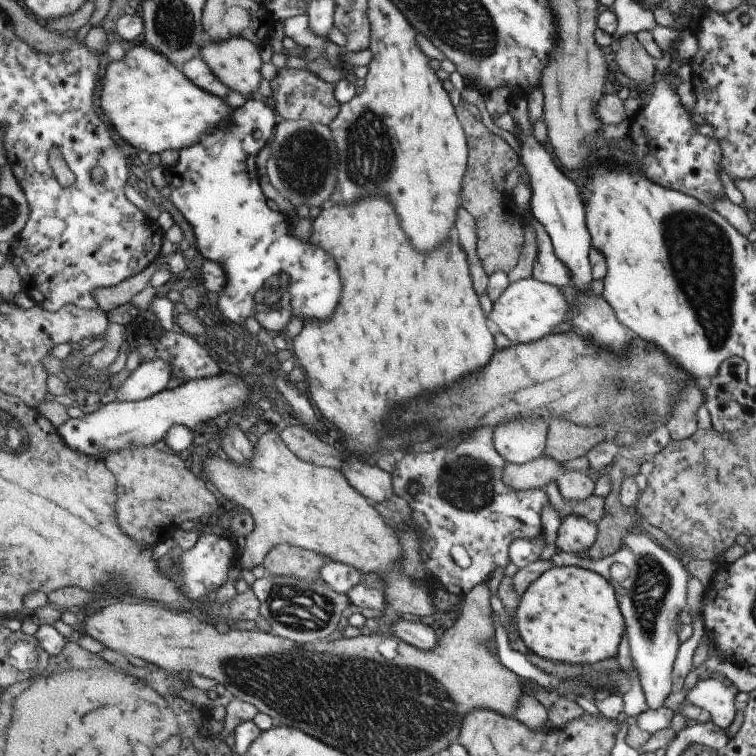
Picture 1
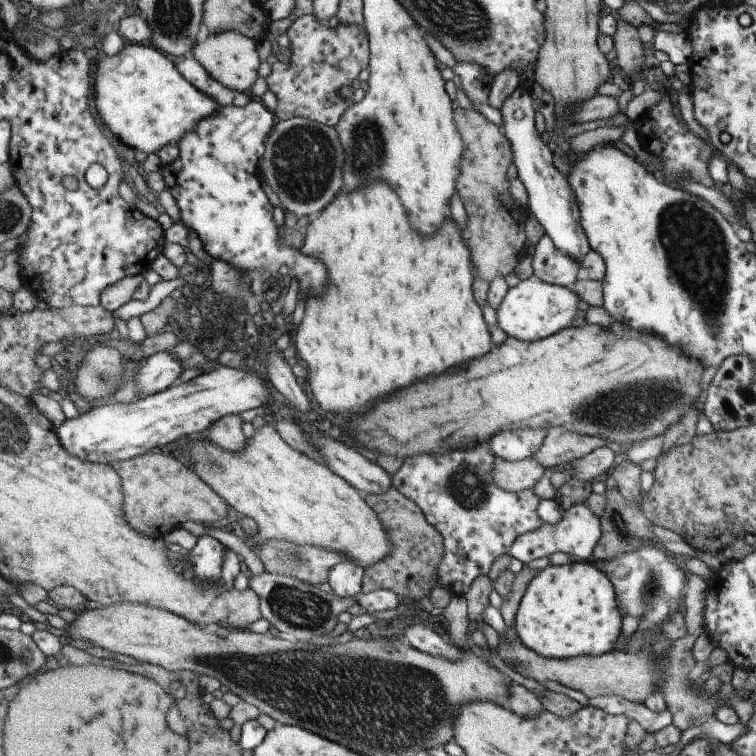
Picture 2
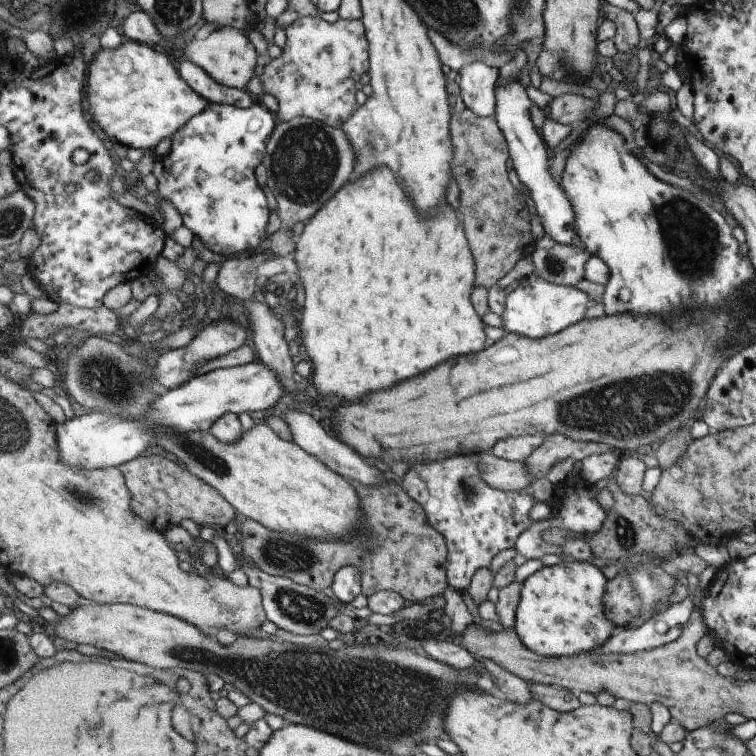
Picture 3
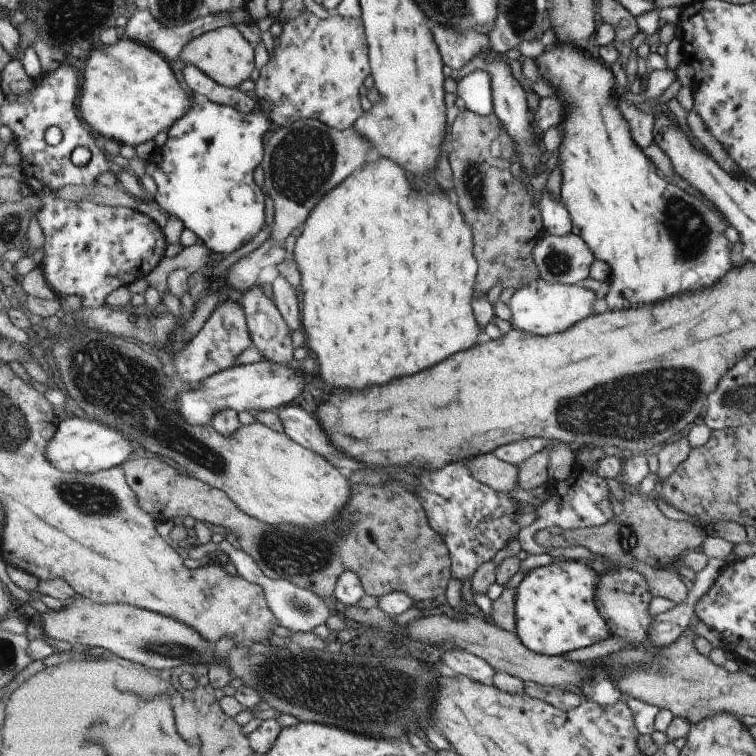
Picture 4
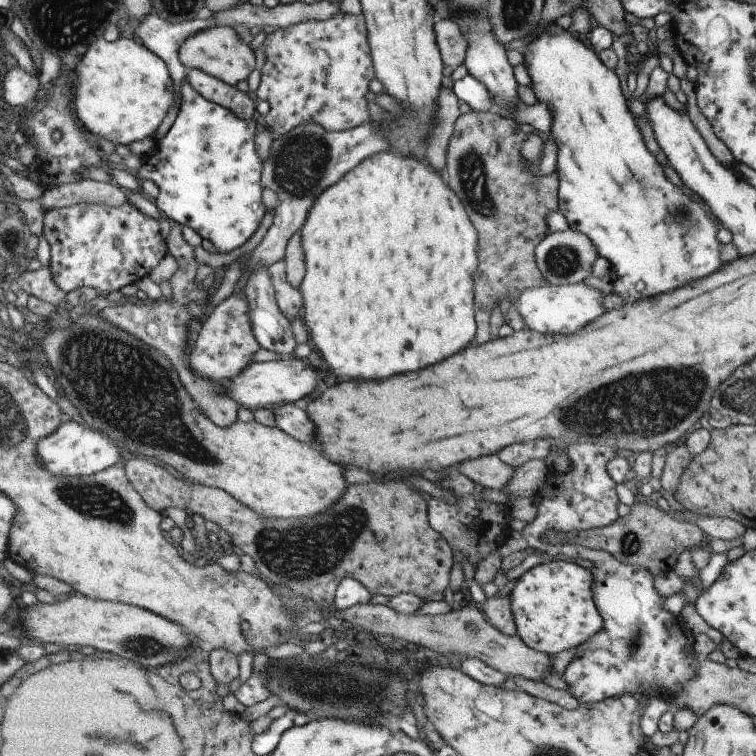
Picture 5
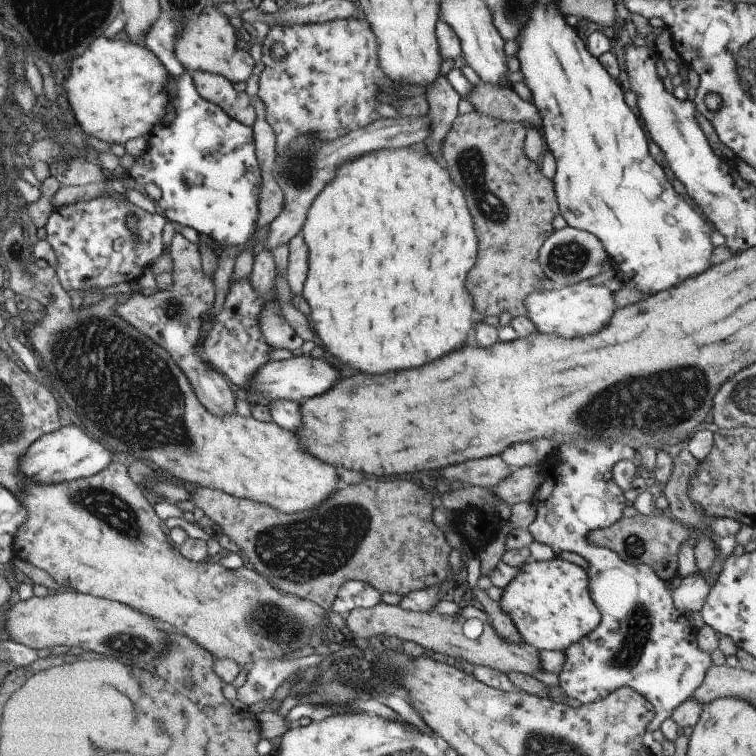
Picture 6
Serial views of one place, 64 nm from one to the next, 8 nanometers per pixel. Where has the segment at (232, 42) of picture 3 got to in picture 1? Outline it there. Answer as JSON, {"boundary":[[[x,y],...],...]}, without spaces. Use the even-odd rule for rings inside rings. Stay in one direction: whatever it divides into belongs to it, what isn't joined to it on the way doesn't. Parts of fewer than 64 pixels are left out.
{"boundary":[[[232,36],[228,40],[211,40],[200,48],[200,57],[228,88],[248,96],[258,91],[262,82],[262,58],[259,48],[242,38]]]}

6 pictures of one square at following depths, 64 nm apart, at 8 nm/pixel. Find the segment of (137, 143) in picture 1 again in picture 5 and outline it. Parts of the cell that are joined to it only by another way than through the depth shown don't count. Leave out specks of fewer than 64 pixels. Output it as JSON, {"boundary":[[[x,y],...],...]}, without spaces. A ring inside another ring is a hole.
{"boundary":[[[126,33],[112,43],[100,38],[90,44],[75,70],[78,79],[76,84],[72,83],[72,88],[76,92],[73,101],[78,118],[90,133],[112,141],[115,145],[130,145],[146,138],[155,137],[155,133],[166,118],[168,111],[176,106],[174,82],[164,60]]]}

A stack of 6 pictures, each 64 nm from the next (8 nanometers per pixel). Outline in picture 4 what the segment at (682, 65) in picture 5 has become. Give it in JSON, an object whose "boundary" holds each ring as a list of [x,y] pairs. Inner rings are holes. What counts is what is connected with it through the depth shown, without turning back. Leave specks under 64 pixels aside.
{"boundary":[[[692,109],[688,112],[688,125],[692,133],[705,146],[710,153],[711,158],[718,164],[720,169],[723,169],[729,176],[739,176],[739,167],[732,161],[729,153],[724,151],[724,148],[717,142],[704,127],[701,117]]]}

